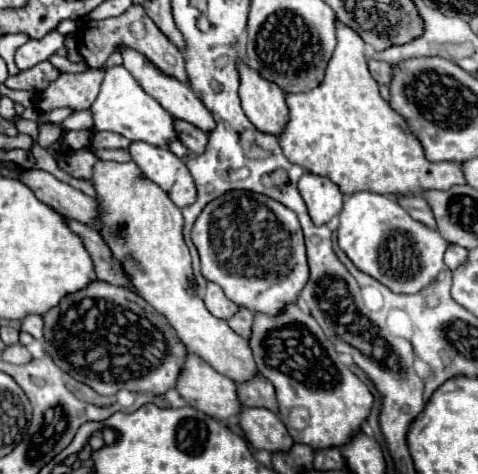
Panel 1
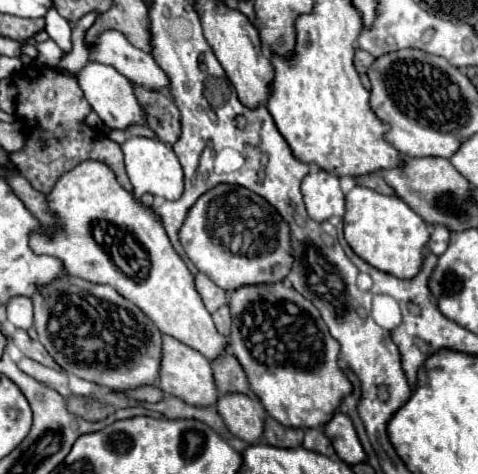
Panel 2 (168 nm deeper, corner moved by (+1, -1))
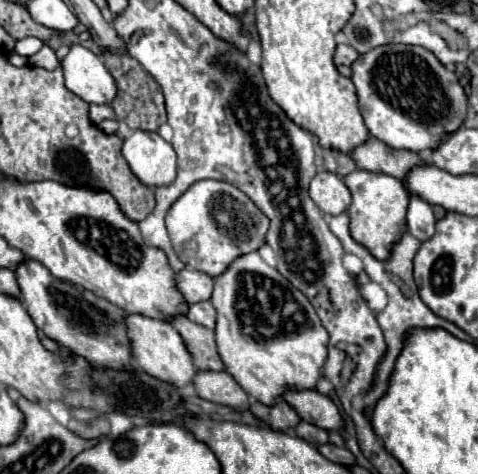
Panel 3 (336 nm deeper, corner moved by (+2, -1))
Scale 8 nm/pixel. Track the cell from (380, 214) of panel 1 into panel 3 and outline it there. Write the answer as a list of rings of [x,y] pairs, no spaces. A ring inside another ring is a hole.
[[[370,170],[350,172],[344,176],[344,184],[352,194],[352,204],[348,208],[352,236],[356,236],[360,244],[368,244],[368,248],[372,248],[372,254],[384,260],[384,256],[388,256],[388,240],[392,240],[392,236],[400,236],[402,232],[404,212],[410,200],[408,192],[404,192],[404,186],[398,178]]]

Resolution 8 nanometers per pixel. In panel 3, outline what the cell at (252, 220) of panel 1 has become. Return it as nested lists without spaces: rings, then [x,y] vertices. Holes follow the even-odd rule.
[[[200,180],[168,208],[166,228],[178,258],[186,266],[216,278],[236,256],[260,248],[268,218],[236,186],[222,180]]]

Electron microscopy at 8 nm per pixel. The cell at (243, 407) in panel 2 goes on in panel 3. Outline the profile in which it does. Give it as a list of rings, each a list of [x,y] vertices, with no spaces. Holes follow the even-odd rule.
[[[196,370],[192,378],[192,386],[196,394],[204,400],[216,402],[216,404],[228,404],[238,410],[246,410],[250,406],[248,394],[240,388],[240,384],[226,372],[214,372],[214,370]]]

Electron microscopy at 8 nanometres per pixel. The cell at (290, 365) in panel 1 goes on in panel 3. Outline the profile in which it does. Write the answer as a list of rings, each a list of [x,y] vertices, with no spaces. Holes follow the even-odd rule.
[[[254,250],[238,256],[220,276],[214,278],[214,290],[210,296],[212,306],[216,308],[216,344],[218,354],[224,362],[228,374],[256,400],[262,404],[272,404],[284,392],[284,388],[314,390],[316,382],[322,376],[322,366],[326,360],[328,332],[320,324],[308,298],[296,290],[288,280],[272,266],[268,266],[262,256]]]

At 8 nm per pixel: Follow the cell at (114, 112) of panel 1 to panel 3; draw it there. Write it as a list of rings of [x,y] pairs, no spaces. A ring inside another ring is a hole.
[[[72,44],[68,56],[62,60],[64,66],[64,78],[66,78],[66,88],[72,90],[76,96],[80,96],[88,104],[110,104],[112,96],[116,96],[116,84],[110,76],[110,72],[104,68],[100,56],[90,52],[88,48],[80,44]]]

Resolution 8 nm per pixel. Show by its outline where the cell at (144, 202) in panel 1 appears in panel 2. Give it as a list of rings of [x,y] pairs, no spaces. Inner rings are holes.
[[[85,160],[61,176],[49,194],[49,206],[59,218],[63,232],[45,228],[53,240],[33,234],[29,240],[33,252],[57,256],[71,276],[113,286],[121,296],[137,304],[163,334],[201,352],[207,360],[213,362],[229,352],[229,338],[215,328],[195,288],[195,278],[173,250],[159,214],[139,204],[117,182],[115,172],[105,162]]]

